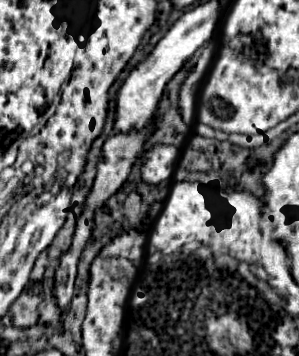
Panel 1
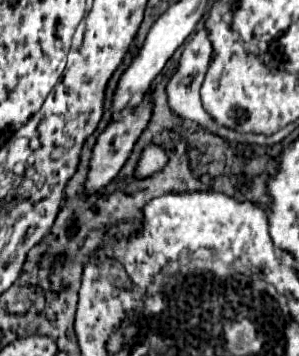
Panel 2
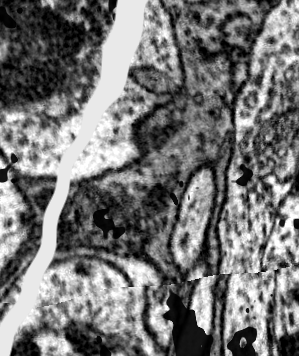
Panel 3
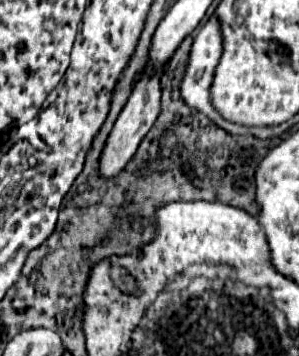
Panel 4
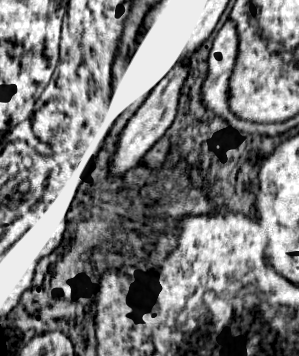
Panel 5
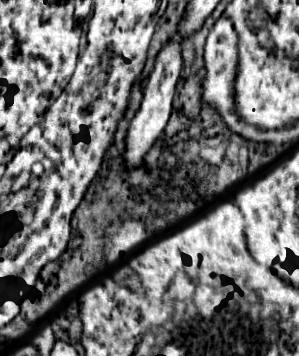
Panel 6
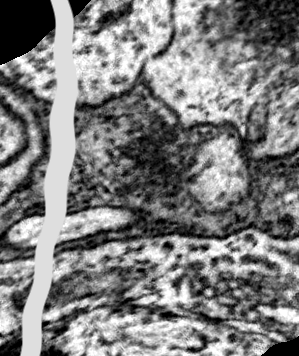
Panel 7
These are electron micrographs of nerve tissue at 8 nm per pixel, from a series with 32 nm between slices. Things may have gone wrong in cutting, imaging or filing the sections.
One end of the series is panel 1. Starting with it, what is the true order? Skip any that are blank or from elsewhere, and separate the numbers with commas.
1, 2, 3, 4, 5, 6, 7

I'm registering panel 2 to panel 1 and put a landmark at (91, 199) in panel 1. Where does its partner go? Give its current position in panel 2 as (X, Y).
(79, 198)

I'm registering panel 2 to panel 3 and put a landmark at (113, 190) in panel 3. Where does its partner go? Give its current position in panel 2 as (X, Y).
(185, 180)

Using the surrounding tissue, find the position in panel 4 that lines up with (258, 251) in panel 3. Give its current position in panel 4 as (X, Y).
(67, 77)

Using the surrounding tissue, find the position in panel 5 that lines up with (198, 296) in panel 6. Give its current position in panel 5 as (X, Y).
(212, 313)

